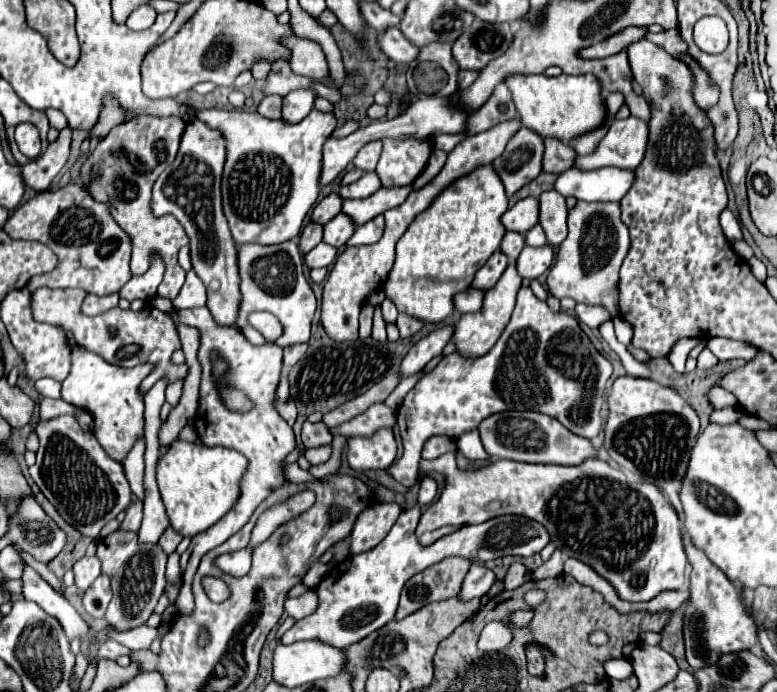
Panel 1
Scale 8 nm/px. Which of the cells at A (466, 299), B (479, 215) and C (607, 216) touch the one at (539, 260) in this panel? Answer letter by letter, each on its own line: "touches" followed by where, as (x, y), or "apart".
A: apart
B: apart
C: touches (551, 264)

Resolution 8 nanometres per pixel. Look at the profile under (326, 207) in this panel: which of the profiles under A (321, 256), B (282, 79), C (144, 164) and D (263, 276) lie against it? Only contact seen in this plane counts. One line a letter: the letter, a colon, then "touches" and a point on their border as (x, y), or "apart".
A: apart
B: apart
C: apart
D: apart

